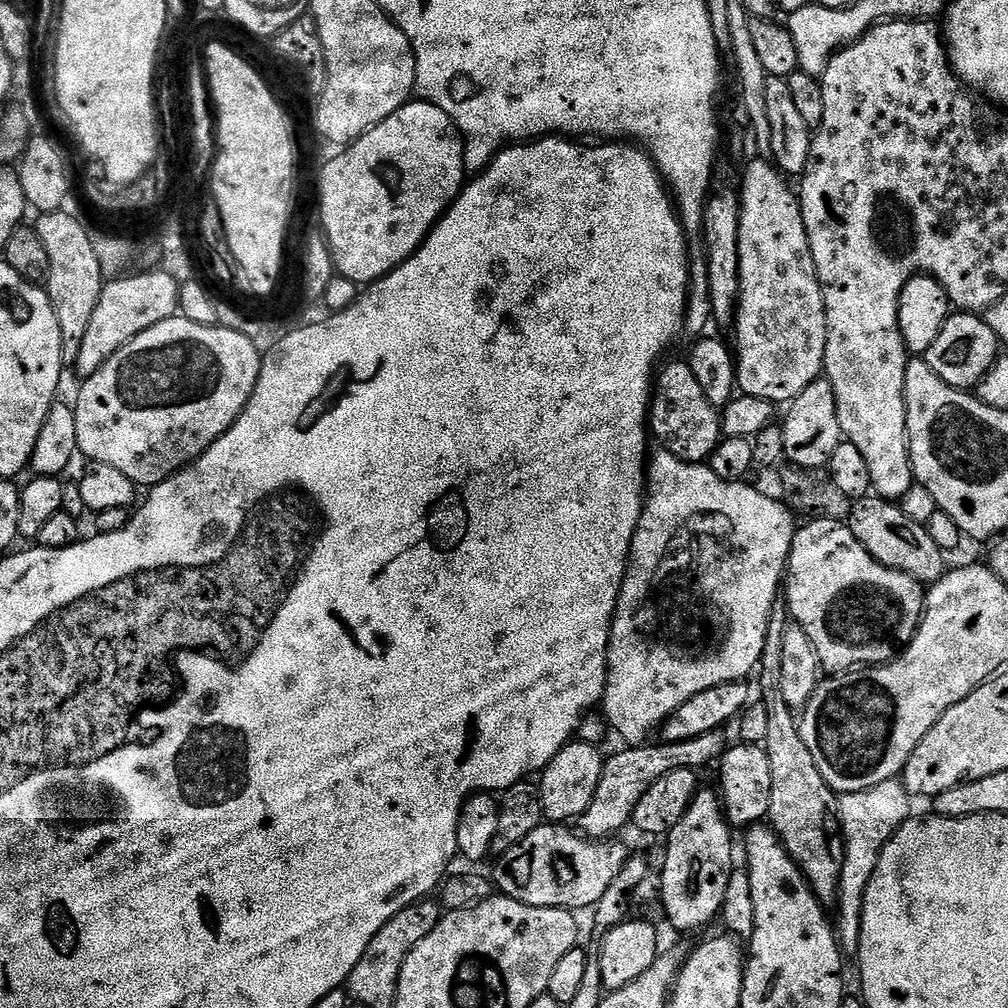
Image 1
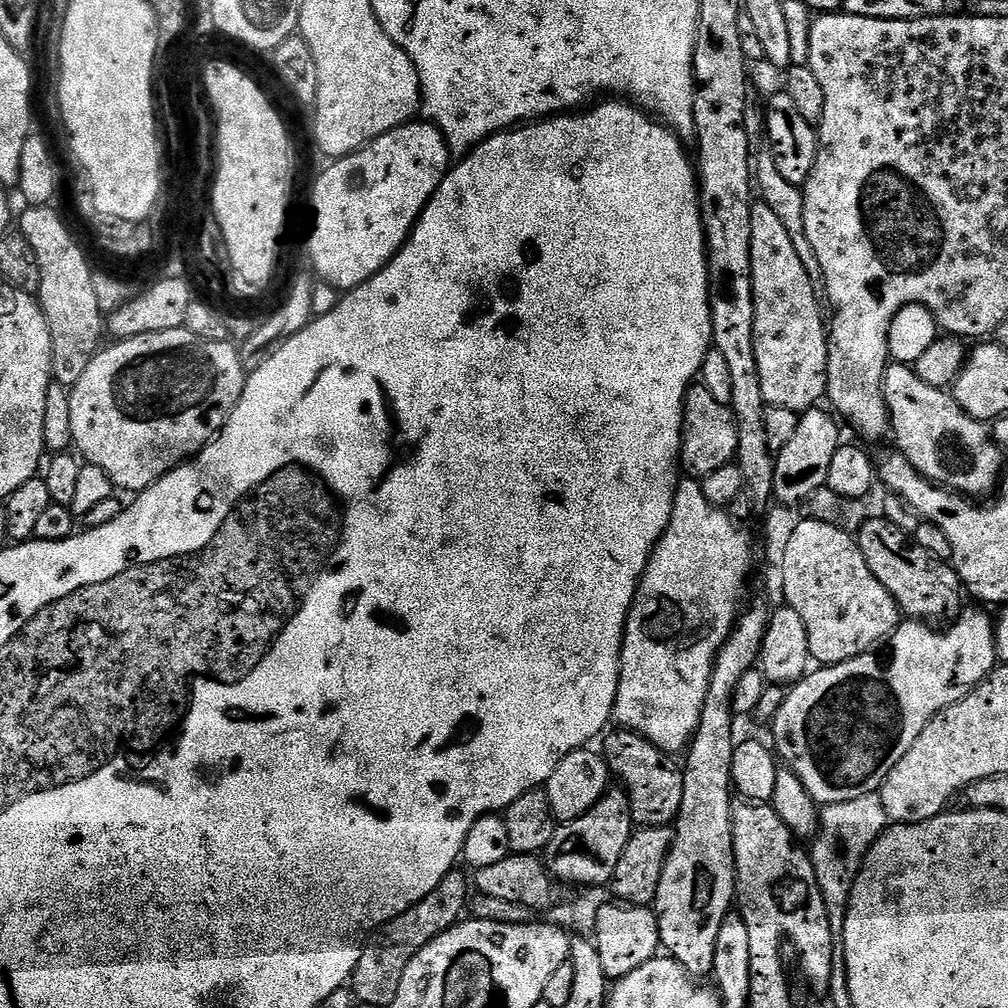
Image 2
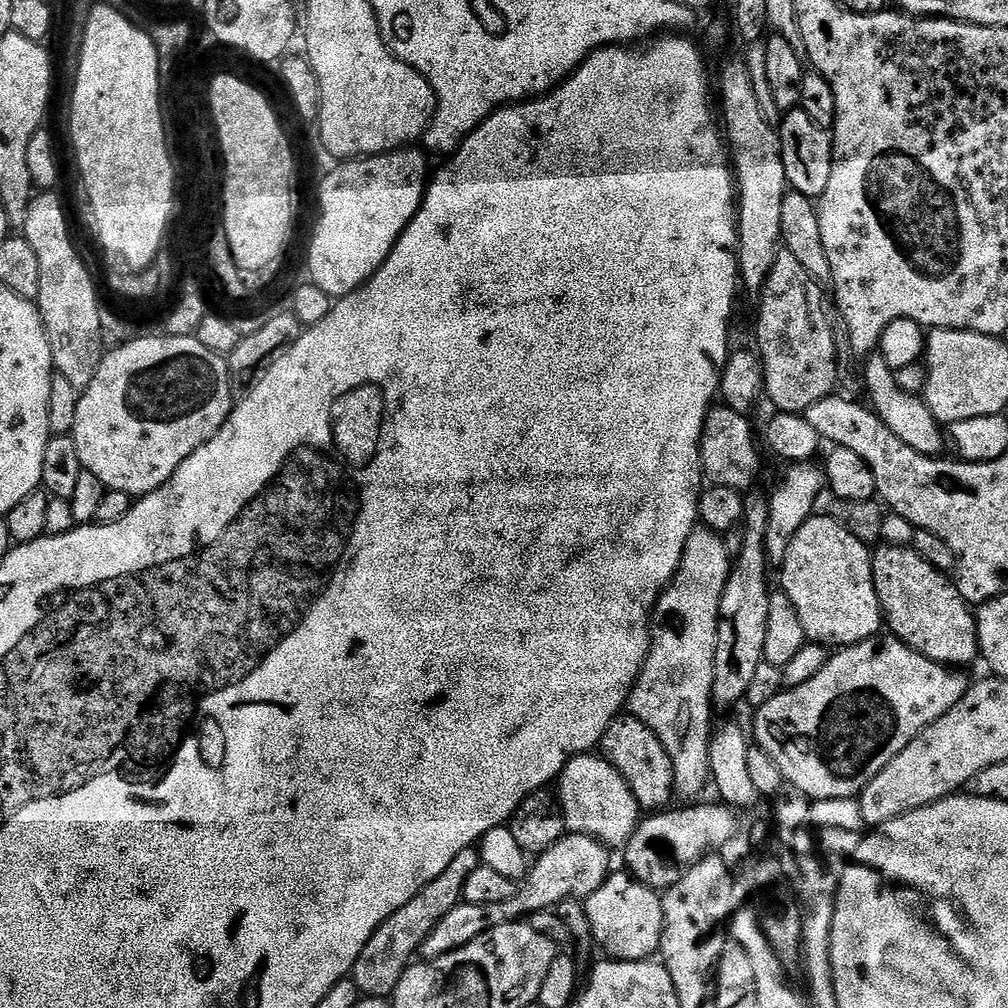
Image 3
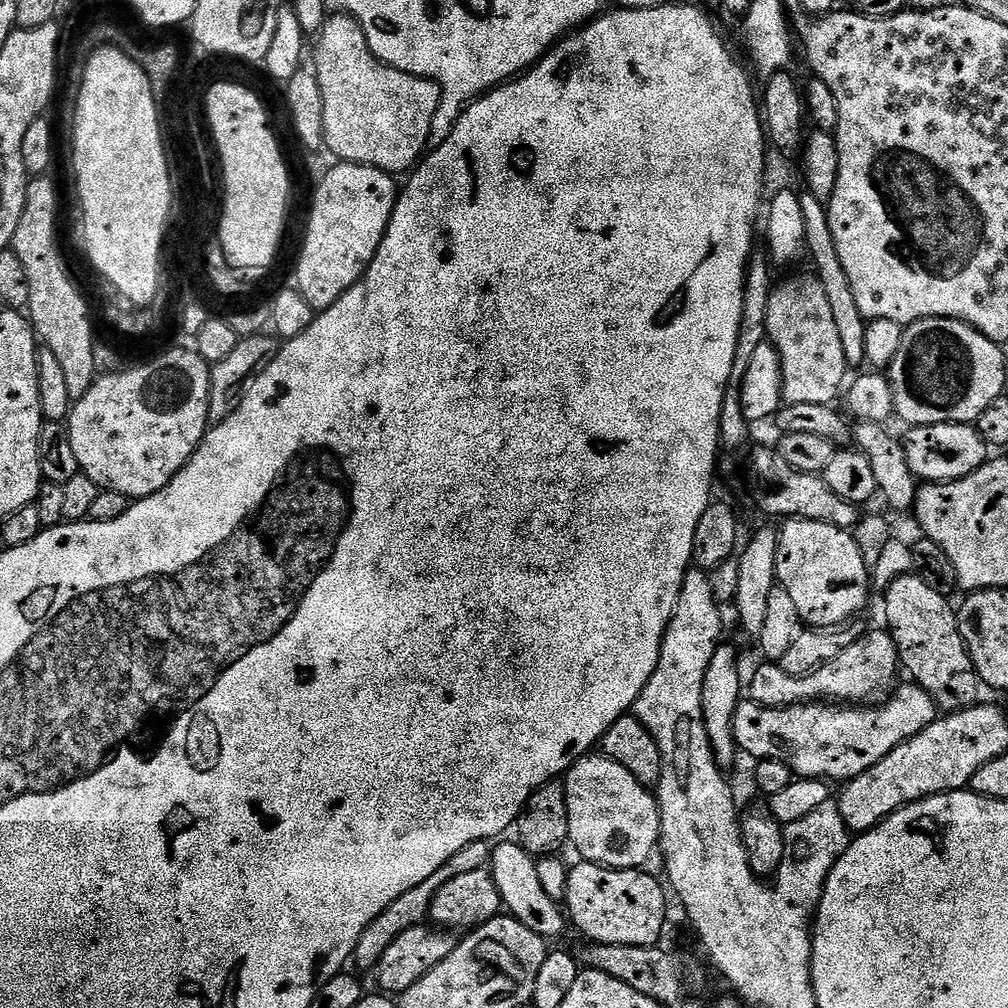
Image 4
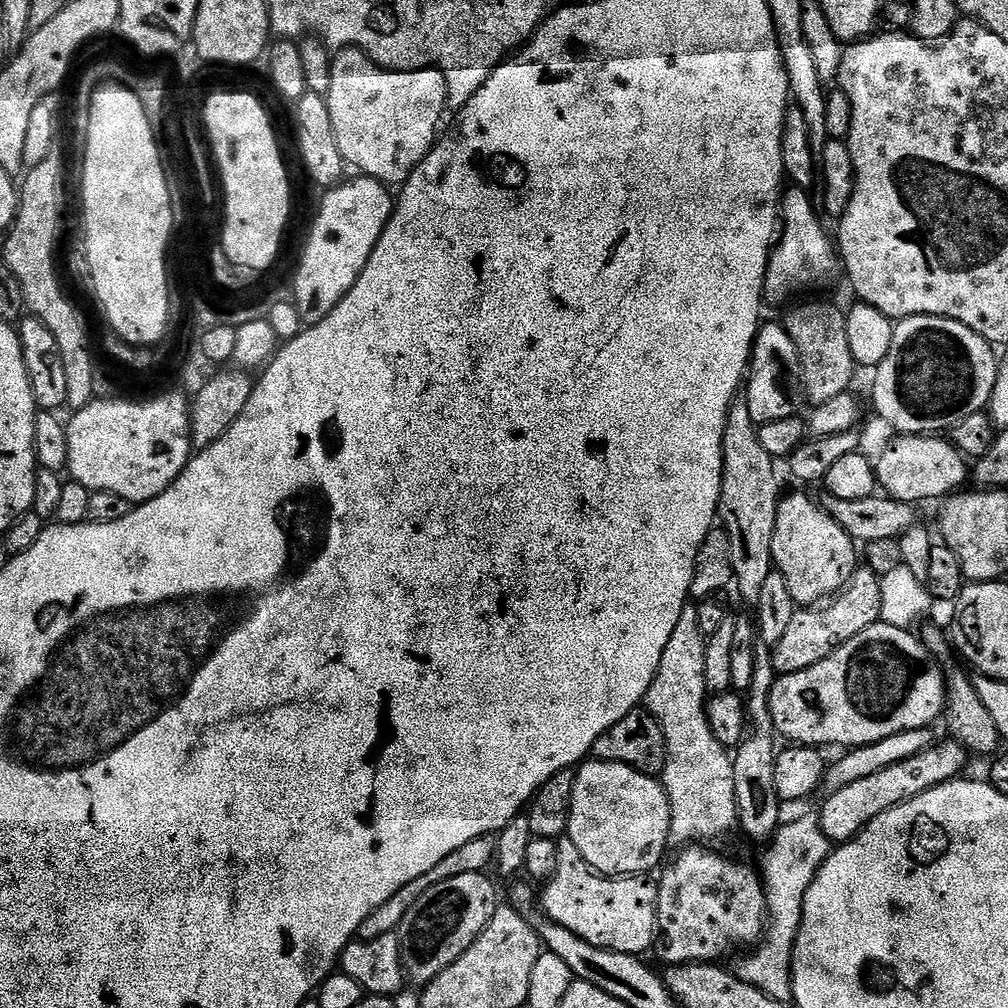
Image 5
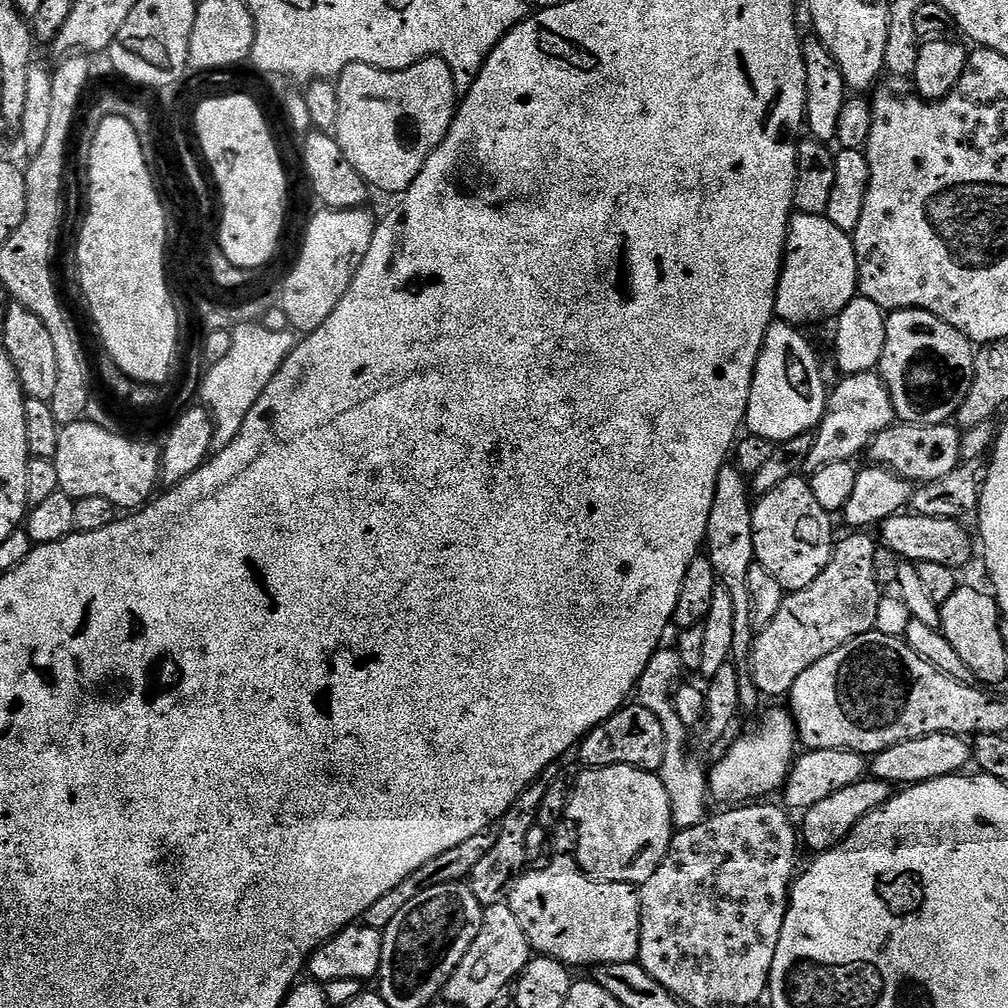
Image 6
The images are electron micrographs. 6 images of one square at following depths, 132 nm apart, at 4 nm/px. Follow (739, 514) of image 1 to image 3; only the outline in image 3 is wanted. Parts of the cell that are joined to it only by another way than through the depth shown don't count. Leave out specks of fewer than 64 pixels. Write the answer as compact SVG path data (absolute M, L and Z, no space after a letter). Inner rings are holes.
M697 527L696 531L690 534L690 538L686 542L686 550L682 554L682 562L678 566L678 570L674 574L674 578L669 582L668 587L664 589L664 593L658 598L656 607L650 613L650 643L648 645L648 656L644 660L644 665L640 671L640 677L636 679L636 684L632 688L632 693L628 695L627 711L633 716L637 716L646 726L650 726L650 730L654 730L654 734L658 738L658 742L662 742L662 746L666 746L666 754L670 754L670 762L674 762L674 786L676 787L675 795L680 796L696 796L704 787L709 787L710 773L708 771L708 742L714 732L714 724L712 728L712 712L714 713L714 705L712 703L712 683L714 682L714 654L716 653L716 631L718 630L718 622L720 621L720 603L722 602L722 594L724 587L728 581L728 569L730 567L730 559L726 552L726 546L723 539L717 533L703 527Z

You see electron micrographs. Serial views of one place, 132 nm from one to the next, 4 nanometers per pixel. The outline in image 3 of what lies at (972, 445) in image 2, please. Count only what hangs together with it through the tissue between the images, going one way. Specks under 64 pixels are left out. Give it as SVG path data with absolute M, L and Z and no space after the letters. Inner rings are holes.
M872 354L863 361L862 388L866 396L868 392L869 401L867 400L867 403L876 413L876 417L886 426L890 426L890 430L894 430L894 434L898 434L898 438L902 438L902 442L906 442L906 446L918 450L923 456L933 458L939 457L943 453L940 451L943 450L944 444L946 448L945 429L939 420L934 419L931 410L924 405L923 399L919 395L903 392L899 388L896 373L886 362L886 358Z

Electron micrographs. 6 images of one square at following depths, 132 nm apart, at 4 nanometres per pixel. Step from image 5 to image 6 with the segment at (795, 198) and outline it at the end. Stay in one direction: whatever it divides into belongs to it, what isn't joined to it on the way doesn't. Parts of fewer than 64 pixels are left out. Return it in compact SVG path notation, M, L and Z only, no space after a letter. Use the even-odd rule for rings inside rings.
M793 215L788 221L788 240L784 243L784 262L776 287L775 315L793 326L831 321L858 294L859 283L853 237L838 230L827 215Z

